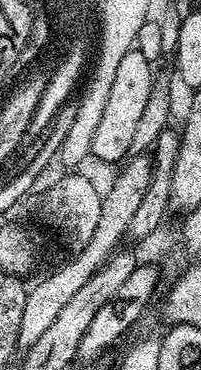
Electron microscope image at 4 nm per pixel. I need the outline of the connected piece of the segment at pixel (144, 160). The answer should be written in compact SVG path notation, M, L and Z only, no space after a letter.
M141 155L130 158L122 165L123 169L115 176L115 181L103 192L98 201L97 226L94 227L93 236L89 238L86 245L74 253L72 260L67 260L52 276L33 283L27 289L25 298L25 311L21 313L21 330L19 331L19 348L26 350L49 330L53 321L61 315L61 310L73 299L73 294L93 278L97 269L102 267L119 246L117 245L127 236L129 222L133 222L133 214L137 214L140 203L145 198L145 190L149 190L151 181L151 166L153 160L150 155Z

